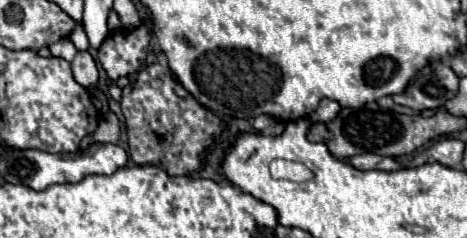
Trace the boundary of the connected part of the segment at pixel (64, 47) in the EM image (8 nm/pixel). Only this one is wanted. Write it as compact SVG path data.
M62 39L62 41L54 43L54 45L50 47L50 51L52 51L54 57L62 57L62 59L66 59L66 61L72 61L72 57L76 55L76 47L72 45L70 39Z

